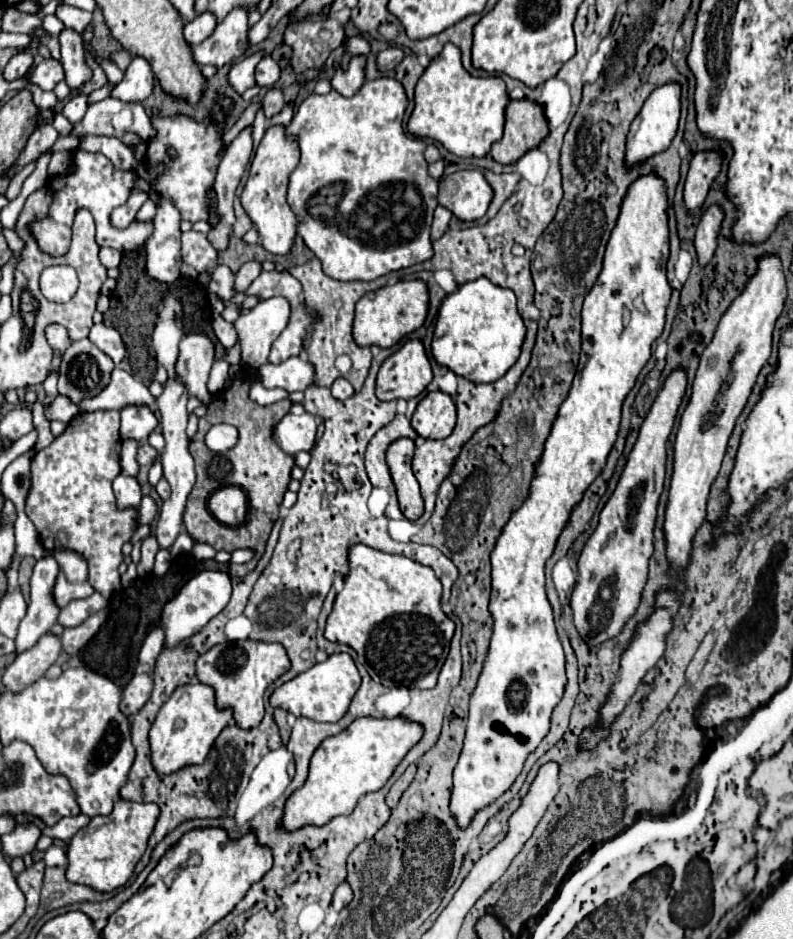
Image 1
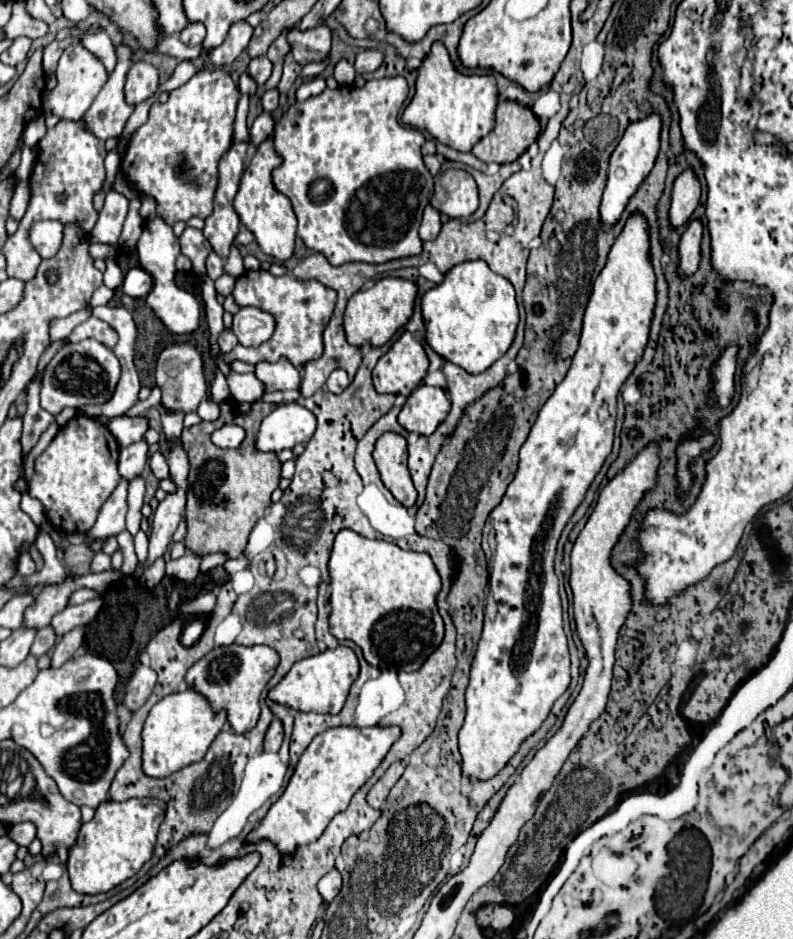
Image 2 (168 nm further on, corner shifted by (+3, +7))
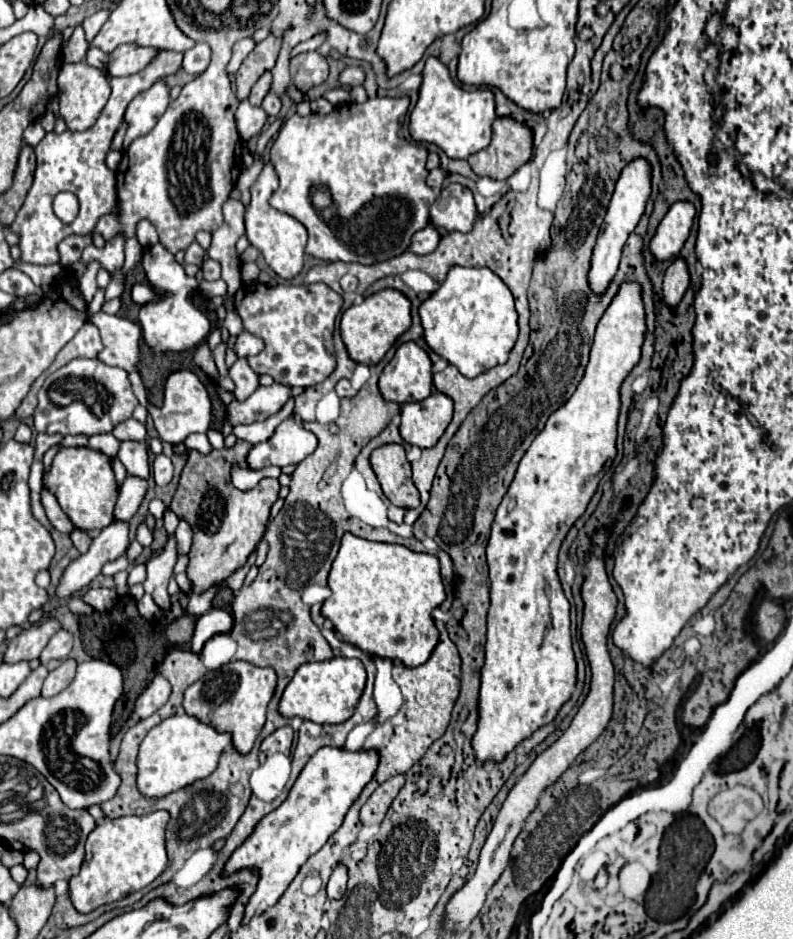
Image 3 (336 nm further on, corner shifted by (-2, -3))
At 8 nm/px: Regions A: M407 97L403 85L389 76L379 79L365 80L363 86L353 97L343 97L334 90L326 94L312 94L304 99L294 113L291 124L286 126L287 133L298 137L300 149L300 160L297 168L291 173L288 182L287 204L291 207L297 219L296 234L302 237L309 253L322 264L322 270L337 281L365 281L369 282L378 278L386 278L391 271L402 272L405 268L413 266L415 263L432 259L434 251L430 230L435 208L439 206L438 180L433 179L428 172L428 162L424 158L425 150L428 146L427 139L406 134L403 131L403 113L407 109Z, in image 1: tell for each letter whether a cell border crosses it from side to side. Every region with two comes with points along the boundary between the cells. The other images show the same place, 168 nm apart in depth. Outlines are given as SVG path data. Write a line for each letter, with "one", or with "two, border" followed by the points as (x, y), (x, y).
A: one

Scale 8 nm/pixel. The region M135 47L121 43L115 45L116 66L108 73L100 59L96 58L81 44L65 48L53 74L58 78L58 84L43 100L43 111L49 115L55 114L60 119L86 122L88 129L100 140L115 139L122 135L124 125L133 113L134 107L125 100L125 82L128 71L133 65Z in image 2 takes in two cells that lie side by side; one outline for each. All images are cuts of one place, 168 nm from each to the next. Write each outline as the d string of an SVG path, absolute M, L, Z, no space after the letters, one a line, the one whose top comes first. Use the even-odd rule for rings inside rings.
M129 44L115 45L116 66L84 115L88 129L100 140L121 136L126 121L133 113L134 107L125 100L124 87L128 71L135 62L134 50L135 47Z
M81 44L65 48L59 59L56 60L53 74L56 74L58 84L46 96L46 100L43 100L43 111L49 112L49 115L55 114L60 119L72 121L82 121L89 106L92 106L109 77L109 73L100 59L88 52Z

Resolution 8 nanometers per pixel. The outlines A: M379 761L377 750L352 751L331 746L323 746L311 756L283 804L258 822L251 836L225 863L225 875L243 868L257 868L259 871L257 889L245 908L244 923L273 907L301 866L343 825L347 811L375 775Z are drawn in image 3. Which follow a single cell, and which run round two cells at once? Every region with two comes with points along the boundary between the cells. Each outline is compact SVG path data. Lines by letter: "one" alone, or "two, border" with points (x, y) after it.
A: one

